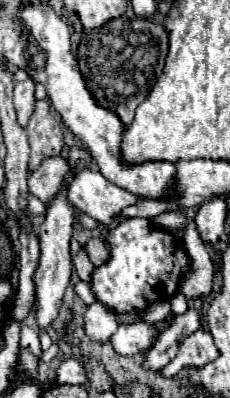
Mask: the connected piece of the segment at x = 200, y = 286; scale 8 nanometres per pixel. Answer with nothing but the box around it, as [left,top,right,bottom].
[180,222,214,300]

